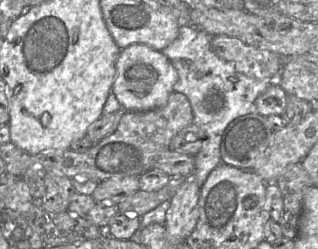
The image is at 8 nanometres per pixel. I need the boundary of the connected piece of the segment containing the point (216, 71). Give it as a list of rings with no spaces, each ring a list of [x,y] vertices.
[[[191,25],[179,27],[178,37],[161,52],[178,73],[173,92],[184,94],[192,107],[193,123],[205,132],[201,149],[194,155],[194,171],[190,176],[200,186],[211,171],[221,164],[220,145],[225,129],[234,120],[256,113],[255,101],[272,82],[250,78],[235,70],[233,64],[218,57],[211,49],[212,36]]]

